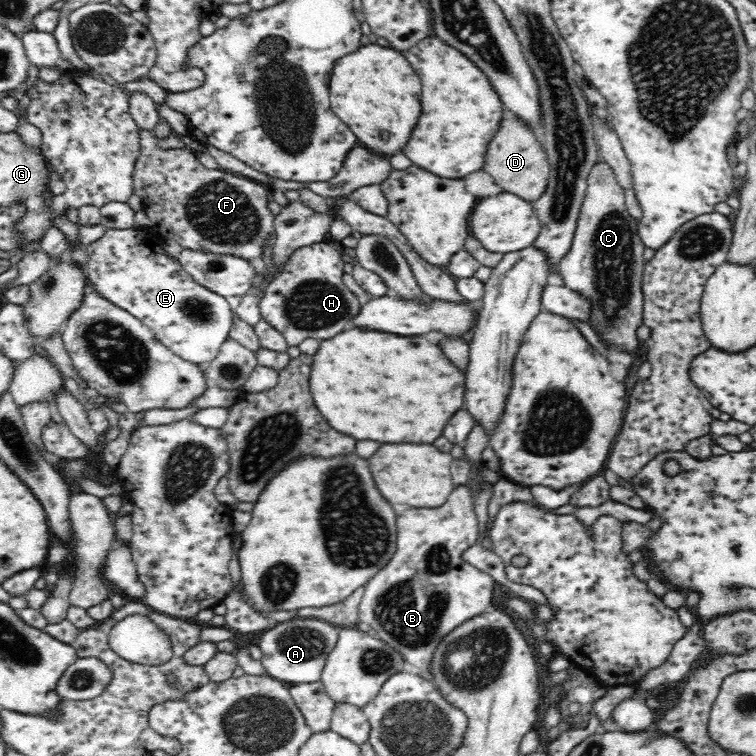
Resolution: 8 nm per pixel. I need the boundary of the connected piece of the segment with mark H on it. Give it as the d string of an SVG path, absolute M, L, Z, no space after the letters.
M322 241L296 249L285 261L283 267L268 284L259 302L261 320L273 326L286 339L288 346L298 346L306 338L328 340L336 333L349 328L352 318L361 310L358 297L345 285L343 245L338 241Z

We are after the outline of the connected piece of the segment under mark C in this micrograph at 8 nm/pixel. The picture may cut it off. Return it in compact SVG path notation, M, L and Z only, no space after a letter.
M594 164L574 230L570 252L560 260L560 282L590 301L590 324L608 347L626 345L631 354L642 346L636 329L643 324L643 270L645 244L638 235L637 220L624 205L624 189L609 164Z

